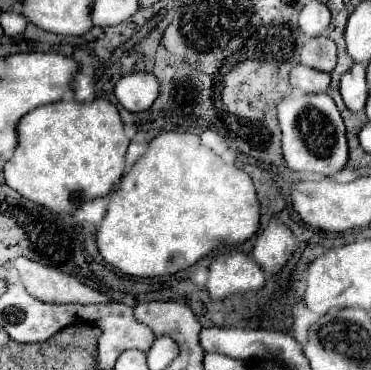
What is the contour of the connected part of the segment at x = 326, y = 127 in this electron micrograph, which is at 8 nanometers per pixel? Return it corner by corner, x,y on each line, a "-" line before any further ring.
328,93
284,97
278,103
278,123
282,129
282,155
292,171
334,175
346,165
348,161
346,129

